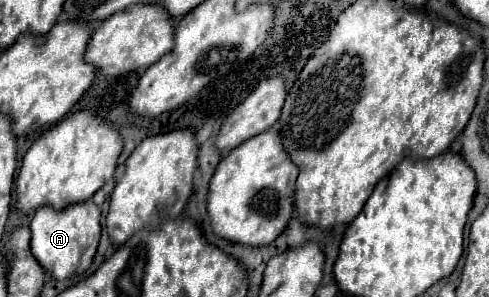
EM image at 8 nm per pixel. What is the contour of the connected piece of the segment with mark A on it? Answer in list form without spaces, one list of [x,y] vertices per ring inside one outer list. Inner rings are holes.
[[[91,199],[67,205],[63,209],[51,209],[51,205],[43,205],[35,211],[29,229],[31,251],[41,267],[49,271],[55,279],[67,279],[73,275],[81,275],[89,269],[101,237],[101,211]]]

